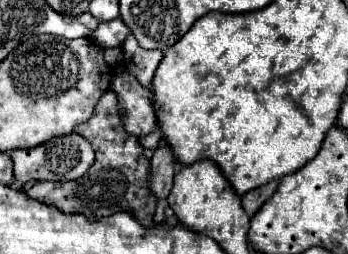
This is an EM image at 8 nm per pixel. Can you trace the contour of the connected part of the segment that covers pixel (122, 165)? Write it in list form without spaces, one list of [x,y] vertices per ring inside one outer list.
[[[105,91],[101,95],[99,103],[95,105],[93,117],[85,123],[79,123],[75,131],[83,135],[95,151],[95,163],[91,165],[91,169],[77,181],[33,181],[21,185],[21,191],[29,199],[51,205],[61,213],[81,213],[89,221],[99,221],[101,217],[115,215],[119,211],[131,211],[143,227],[151,227],[157,199],[155,195],[151,195],[147,185],[149,161],[143,157],[143,147],[139,145],[137,137],[129,135],[121,127],[121,117],[117,115],[117,97],[113,95],[113,91]]]

